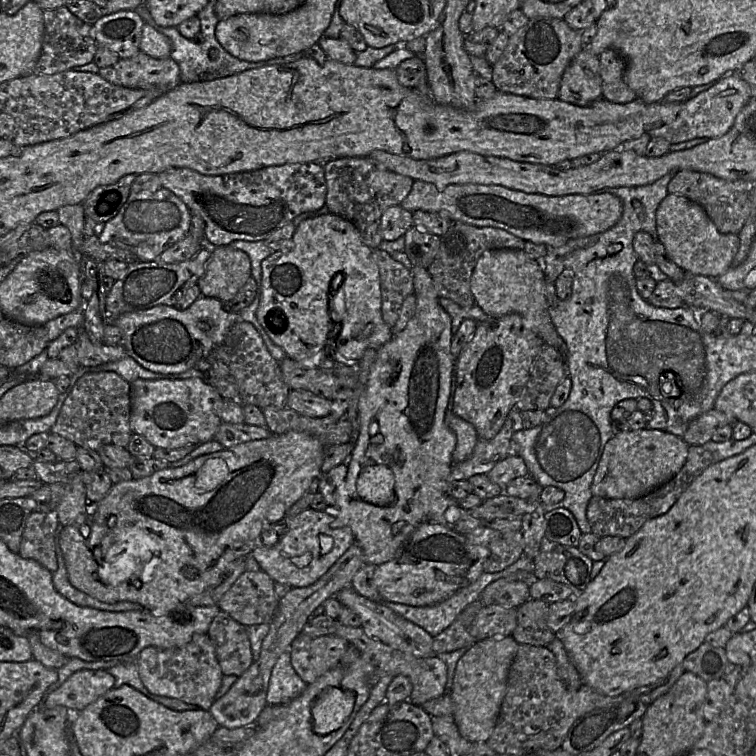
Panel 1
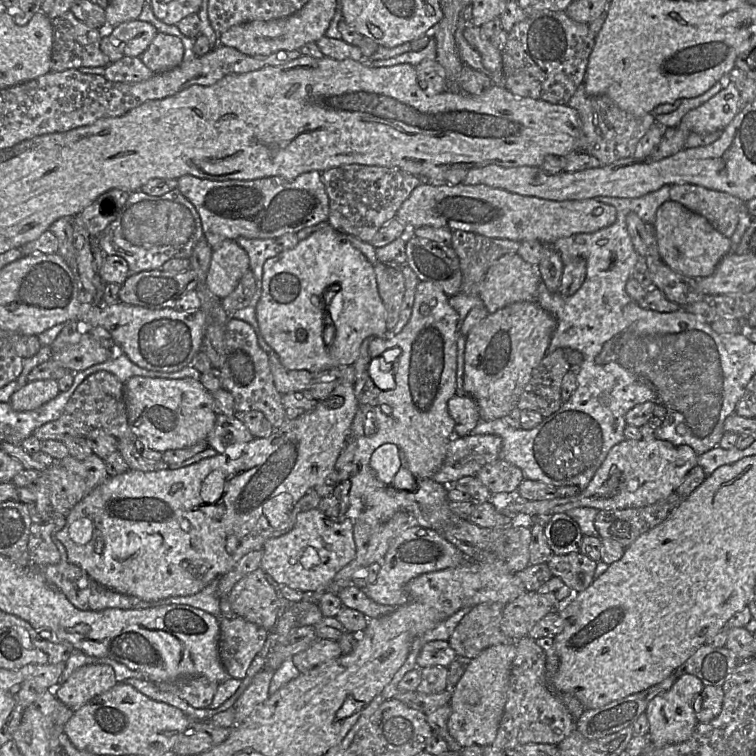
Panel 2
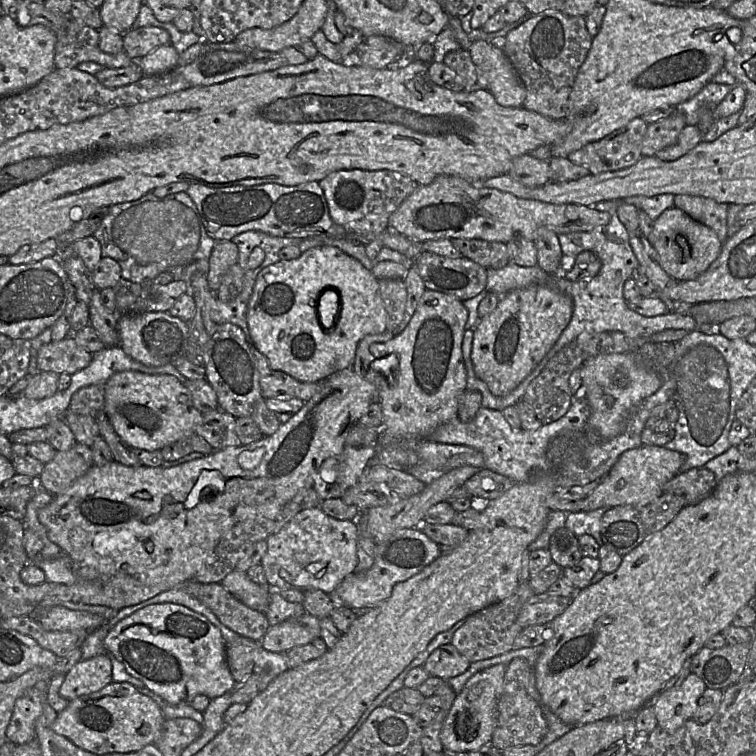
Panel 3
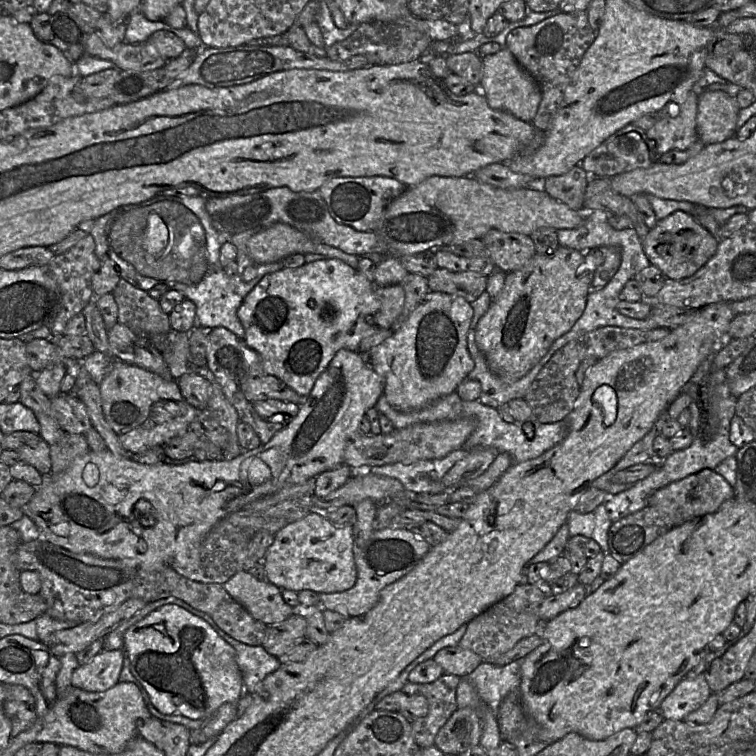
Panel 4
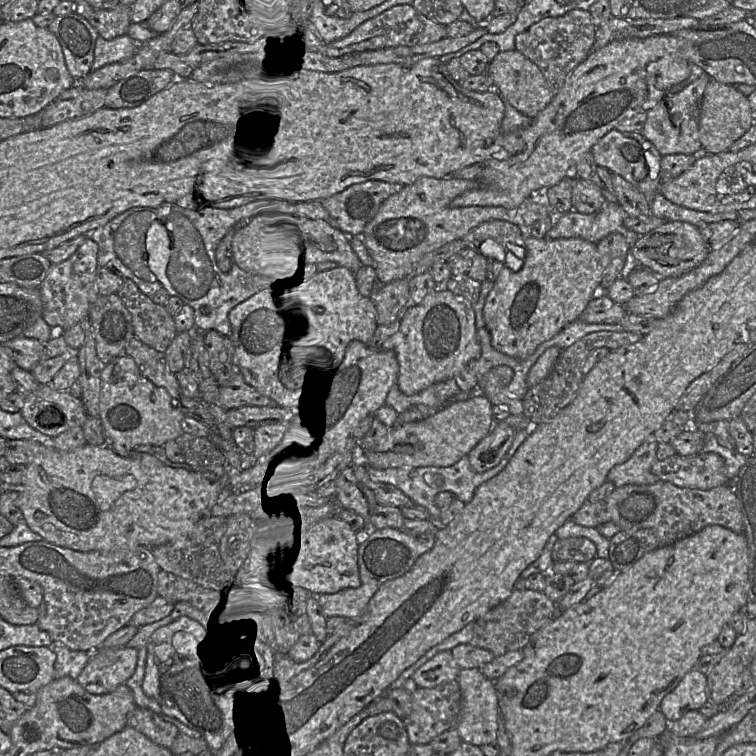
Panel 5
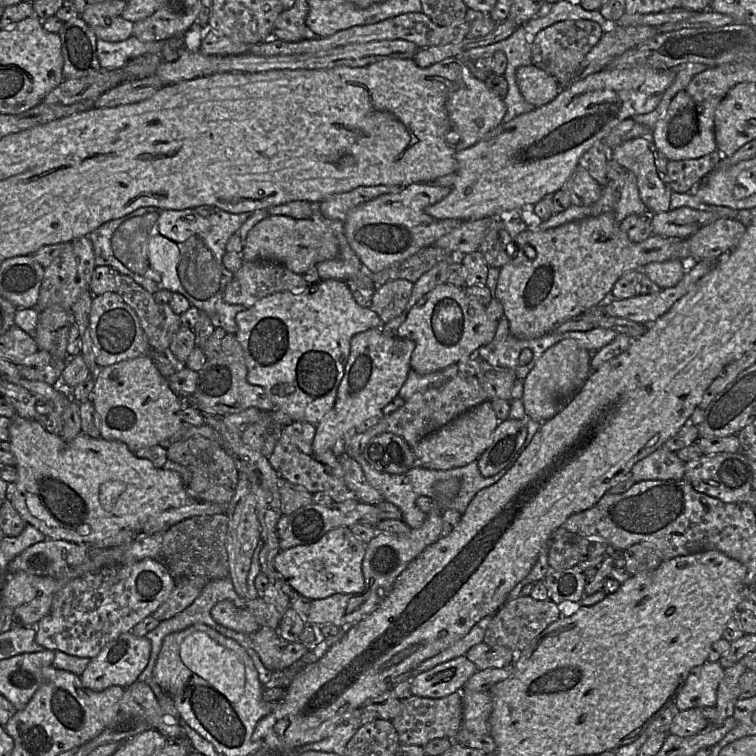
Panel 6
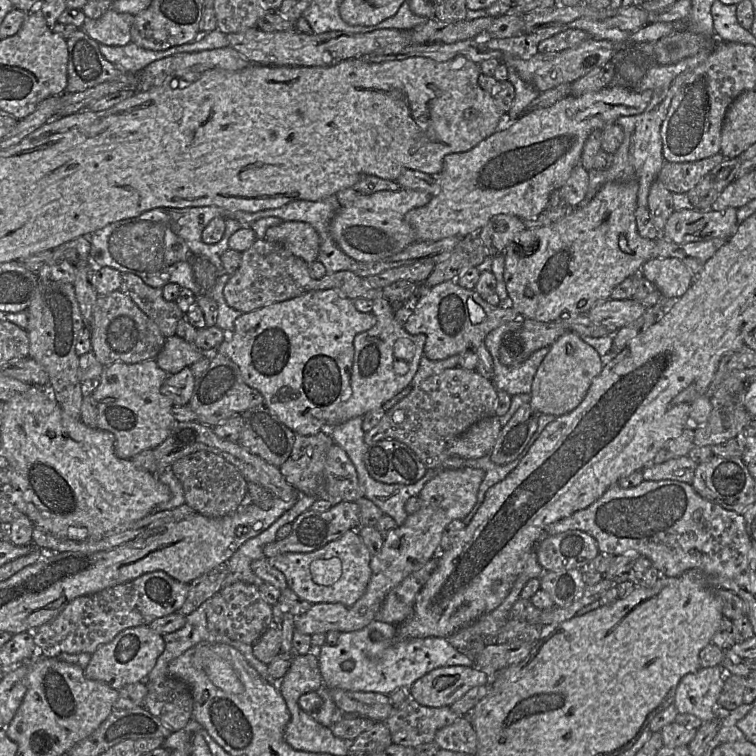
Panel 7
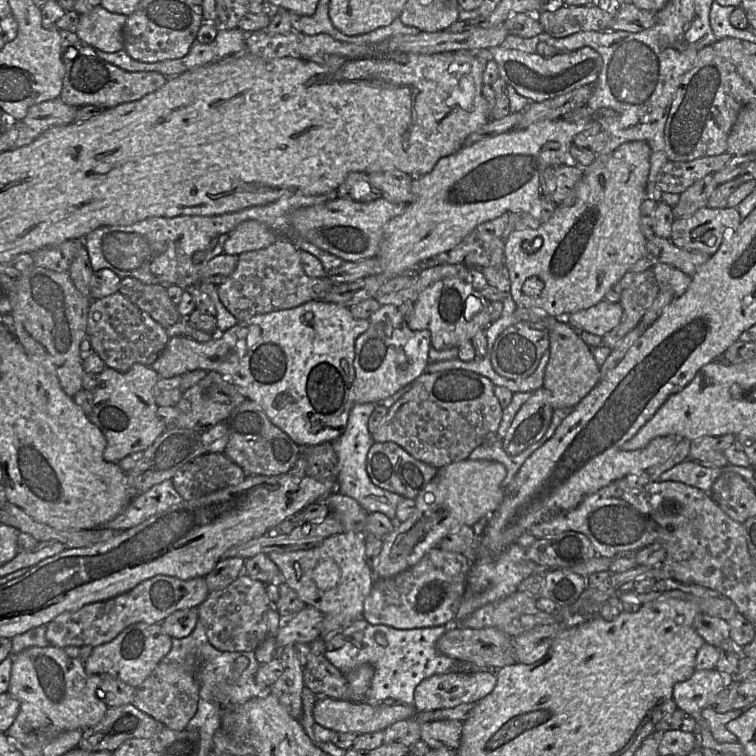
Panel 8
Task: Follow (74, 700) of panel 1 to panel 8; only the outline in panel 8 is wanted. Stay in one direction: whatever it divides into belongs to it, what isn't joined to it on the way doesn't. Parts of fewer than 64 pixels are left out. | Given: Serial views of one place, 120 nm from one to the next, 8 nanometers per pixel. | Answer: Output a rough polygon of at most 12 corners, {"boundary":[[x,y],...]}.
{"boundary":[[161,623],[95,646],[84,666],[137,688],[169,653]]}

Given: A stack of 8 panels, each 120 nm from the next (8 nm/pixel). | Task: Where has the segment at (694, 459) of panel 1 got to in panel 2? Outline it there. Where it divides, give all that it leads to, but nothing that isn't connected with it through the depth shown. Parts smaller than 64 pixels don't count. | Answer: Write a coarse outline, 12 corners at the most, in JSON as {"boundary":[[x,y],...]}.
{"boundary":[[696,465],[674,492],[640,508],[599,510],[599,538],[628,548],[703,483]]}

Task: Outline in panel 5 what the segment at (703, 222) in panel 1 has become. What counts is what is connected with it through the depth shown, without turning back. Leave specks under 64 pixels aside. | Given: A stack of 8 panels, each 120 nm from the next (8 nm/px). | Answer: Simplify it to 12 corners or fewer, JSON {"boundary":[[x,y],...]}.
{"boundary":[[665,221],[631,254],[660,278],[689,272],[710,249],[698,227]]}

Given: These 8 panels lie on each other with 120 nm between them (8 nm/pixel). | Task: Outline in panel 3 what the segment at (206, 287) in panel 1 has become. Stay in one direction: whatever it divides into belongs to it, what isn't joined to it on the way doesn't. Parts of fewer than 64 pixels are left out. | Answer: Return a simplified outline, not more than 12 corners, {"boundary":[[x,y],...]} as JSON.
{"boundary":[[232,240],[216,241],[209,258],[208,285],[216,293],[227,269],[237,264]]}

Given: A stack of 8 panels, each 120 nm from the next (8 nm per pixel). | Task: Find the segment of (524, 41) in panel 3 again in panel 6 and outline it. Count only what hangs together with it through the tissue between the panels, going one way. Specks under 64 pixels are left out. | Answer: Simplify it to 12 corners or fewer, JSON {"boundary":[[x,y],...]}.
{"boundary":[[566,20],[534,38],[531,61],[567,87],[603,30]]}

